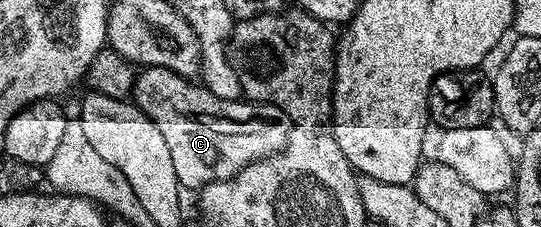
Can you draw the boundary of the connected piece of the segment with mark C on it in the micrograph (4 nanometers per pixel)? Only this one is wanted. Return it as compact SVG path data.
M166 67L141 68L136 75L131 100L135 108L142 110L156 124L158 131L162 131L162 139L166 139L166 147L170 147L176 174L185 190L199 191L205 185L238 175L238 171L250 163L273 157L288 146L288 139L294 132L292 120L277 105L261 105L247 99L218 99L218 95L205 89L203 84L167 70Z

